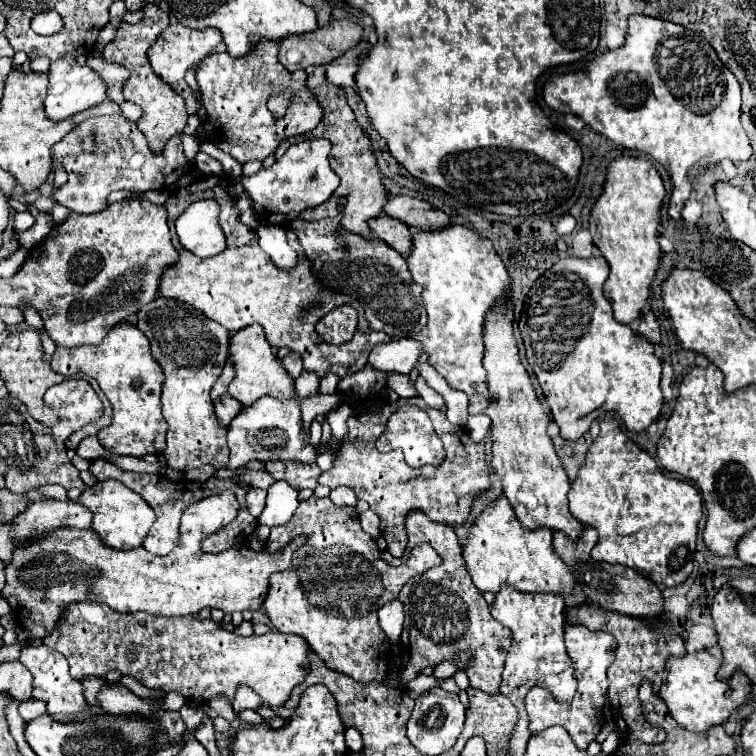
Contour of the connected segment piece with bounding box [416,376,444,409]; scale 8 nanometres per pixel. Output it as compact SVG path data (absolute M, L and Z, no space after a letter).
M422 376L416 378L416 390L420 392L420 397L430 408L440 409L440 406L444 404L442 396L435 390L432 390L432 388L426 384L426 380Z

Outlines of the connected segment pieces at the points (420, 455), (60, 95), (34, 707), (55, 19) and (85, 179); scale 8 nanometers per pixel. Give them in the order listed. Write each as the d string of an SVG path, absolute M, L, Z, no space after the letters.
M404 404L400 406L388 420L386 424L386 430L382 432L382 436L378 438L376 442L376 448L380 452L390 452L390 450L396 450L400 448L404 452L404 458L410 466L414 468L420 468L420 466L426 466L426 464L432 464L432 466L440 466L440 462L444 462L444 446L440 442L440 438L436 436L434 432L434 426L428 418L428 414L418 408L418 406L410 406L410 404Z
M74 56L58 58L50 64L48 70L48 98L46 98L46 114L52 120L64 120L78 112L84 112L86 108L92 108L94 104L100 104L106 100L106 86L100 80L100 74L94 72L90 66L80 66Z
M30 698L30 700L26 700L26 702L20 702L18 712L20 712L20 716L22 716L24 722L30 722L30 720L34 720L34 718L46 714L46 704L40 702L40 700Z
M46 10L32 18L31 28L37 34L55 34L62 30L63 21L56 10Z
M122 114L98 116L98 118L84 120L80 126L76 126L76 130L72 130L64 140L60 140L52 148L52 152L54 152L54 166L62 164L66 168L66 172L68 172L68 182L52 192L52 200L62 204L62 206L66 206L66 208L70 208L72 212L78 212L78 214L94 214L94 212L106 210L108 208L108 194L114 192L114 190L124 190L124 188L140 190L140 192L162 190L166 186L166 178L170 174L178 176L190 166L186 156L184 156L184 152L182 152L180 136L170 138L170 142L164 146L162 154L156 156L156 154L152 154L148 150L146 138L144 138L144 134L140 134L136 124L130 122Z

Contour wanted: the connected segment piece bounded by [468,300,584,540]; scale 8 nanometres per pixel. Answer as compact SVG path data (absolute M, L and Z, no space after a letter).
M506 300L502 302L502 308L496 308L492 314L488 314L484 326L484 344L488 390L496 396L496 402L470 404L468 412L484 412L492 416L492 468L502 478L504 496L510 500L520 524L526 530L550 528L564 532L570 540L578 540L584 526L568 510L566 494L570 490L570 480L558 460L550 436L546 434L550 418L534 394L526 368L520 364L518 346L512 332L512 302Z

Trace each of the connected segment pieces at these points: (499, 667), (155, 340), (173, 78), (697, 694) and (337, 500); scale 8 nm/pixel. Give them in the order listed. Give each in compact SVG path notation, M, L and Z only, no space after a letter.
M412 512L406 518L408 530L408 546L406 552L416 544L432 544L432 548L442 558L440 566L426 570L424 574L414 576L400 590L400 602L404 604L406 620L402 630L402 682L408 684L418 676L418 672L426 666L434 666L438 662L450 660L462 650L472 652L472 662L466 670L472 688L480 688L486 694L498 694L500 676L504 670L504 660L508 648L512 644L512 634L500 622L496 622L490 614L490 606L484 596L472 584L472 578L466 570L466 562L462 558L462 546L452 526L444 526L432 522L422 512Z
M162 296L138 312L136 326L150 338L152 356L166 374L162 388L162 414L168 422L166 464L178 472L202 468L204 464L224 468L228 464L226 428L216 422L210 390L228 358L228 330L204 318L194 306Z
M172 22L172 24L162 32L162 36L152 44L152 48L148 50L148 60L150 60L152 70L154 70L174 92L178 92L178 94L184 98L184 102L186 102L186 112L188 112L188 114L196 114L198 108L202 106L202 102L200 102L200 98L196 98L194 90L186 84L184 76L186 76L188 70L196 68L196 64L198 64L202 58L206 58L208 54L212 54L214 48L216 48L220 42L222 42L222 34L220 34L220 30L216 30L216 28L194 30L194 28L188 28L188 26L182 26L182 24L174 24L174 22Z
M720 646L706 648L702 652L686 654L682 658L670 658L666 664L666 680L660 688L660 698L666 702L672 718L690 732L706 732L712 726L724 724L730 714L746 700L752 686L744 678L732 678L728 684L716 678L716 672L722 664L722 650Z
M334 488L329 495L330 500L337 506L354 507L357 502L357 497L352 490L348 488Z

